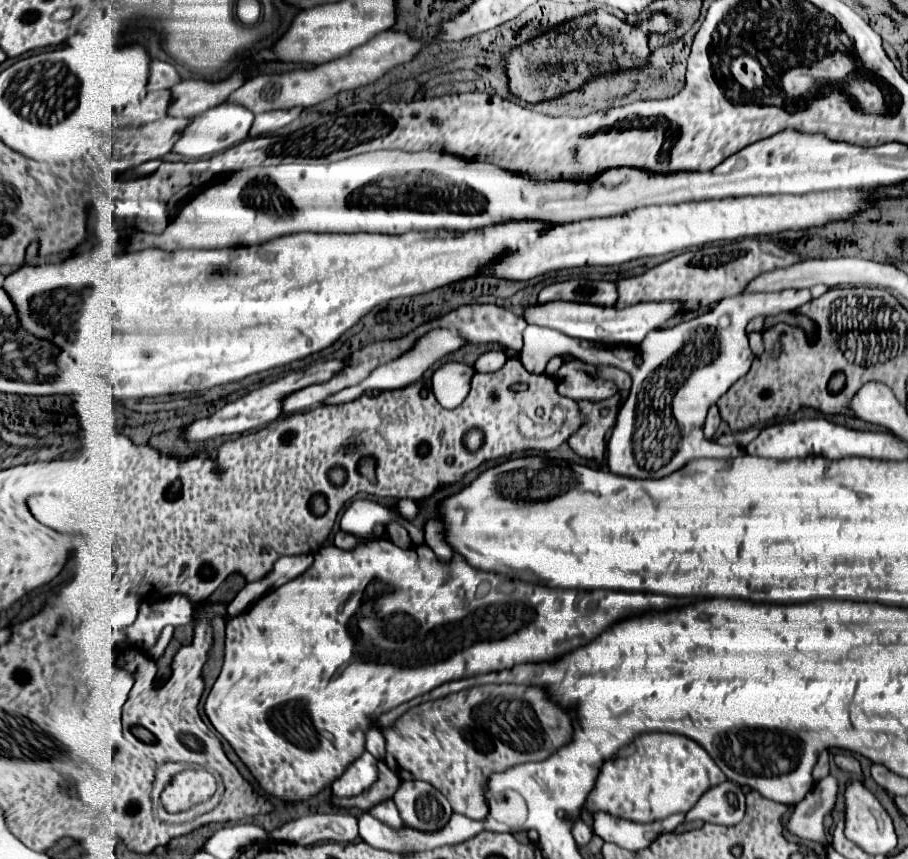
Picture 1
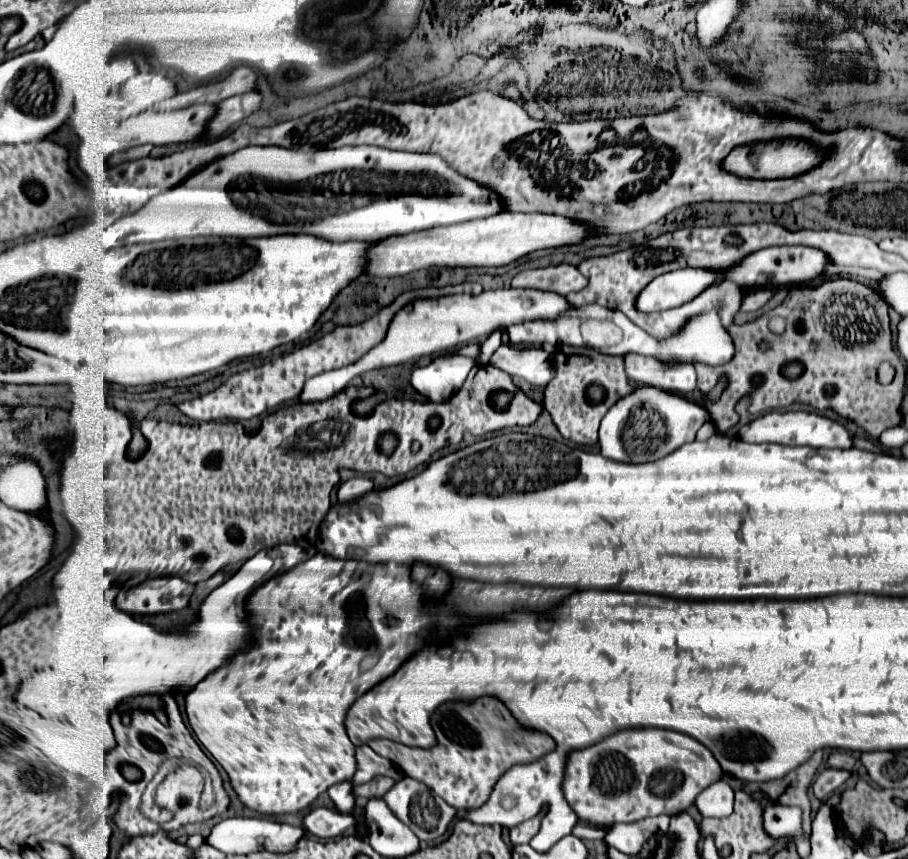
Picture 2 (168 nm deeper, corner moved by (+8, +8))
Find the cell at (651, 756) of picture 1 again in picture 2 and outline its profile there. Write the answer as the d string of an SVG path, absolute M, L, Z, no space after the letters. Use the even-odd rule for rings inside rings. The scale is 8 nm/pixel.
M657 728L621 730L567 756L563 796L579 820L599 828L649 816L685 812L701 790L721 780L723 770L711 750L687 734ZM663 772L663 778L653 778Z

